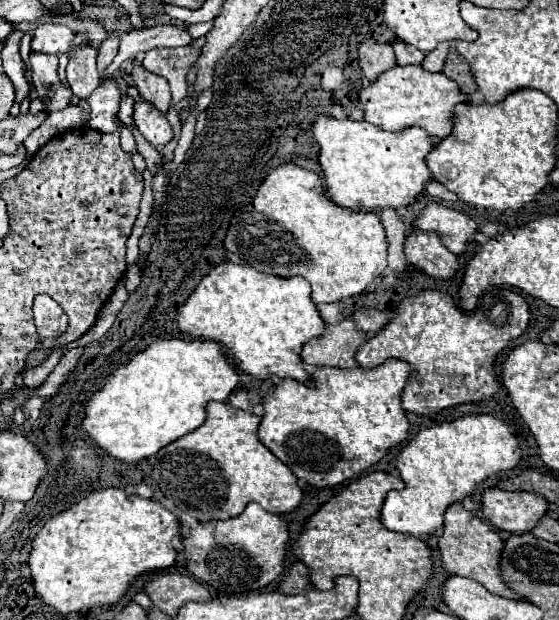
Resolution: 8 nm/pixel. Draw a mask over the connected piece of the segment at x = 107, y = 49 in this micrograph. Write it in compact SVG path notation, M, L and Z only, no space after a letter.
M111 37L109 41L105 41L99 47L99 57L97 57L97 73L99 73L99 77L103 77L103 71L113 63L115 55L117 55L117 37Z

